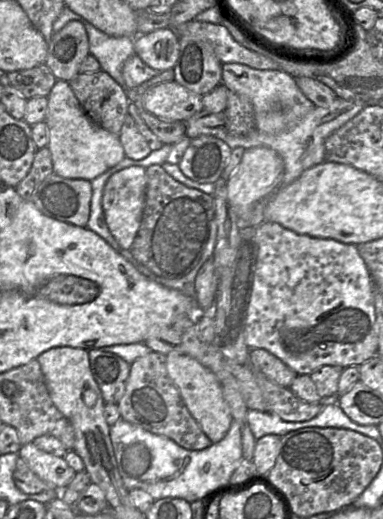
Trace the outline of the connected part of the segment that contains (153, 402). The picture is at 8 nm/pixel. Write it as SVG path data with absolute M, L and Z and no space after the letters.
M151 351L130 365L125 392L117 403L123 420L167 437L187 450L203 450L213 443L185 406L178 388L168 375L166 355Z

